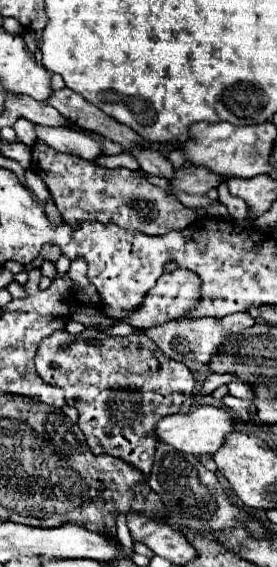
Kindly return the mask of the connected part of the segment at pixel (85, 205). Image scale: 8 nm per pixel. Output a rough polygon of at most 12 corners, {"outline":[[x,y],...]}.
{"outline":[[33,144],[67,224],[163,236],[197,220],[127,168]]}

